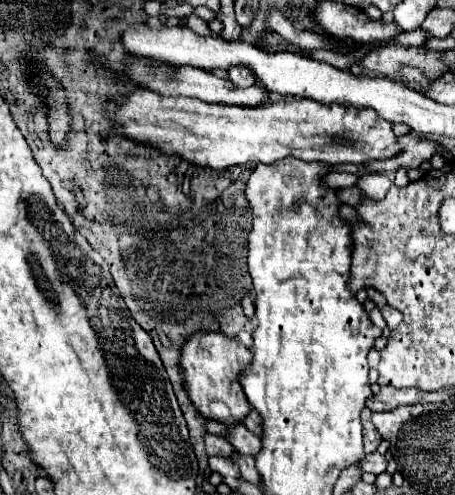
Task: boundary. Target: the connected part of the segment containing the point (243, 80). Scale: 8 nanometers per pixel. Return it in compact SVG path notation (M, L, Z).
M233 67L233 69L229 71L229 79L231 79L231 83L233 83L235 87L239 87L239 89L245 89L245 87L255 85L255 77L251 75L251 71L243 71L243 67Z

